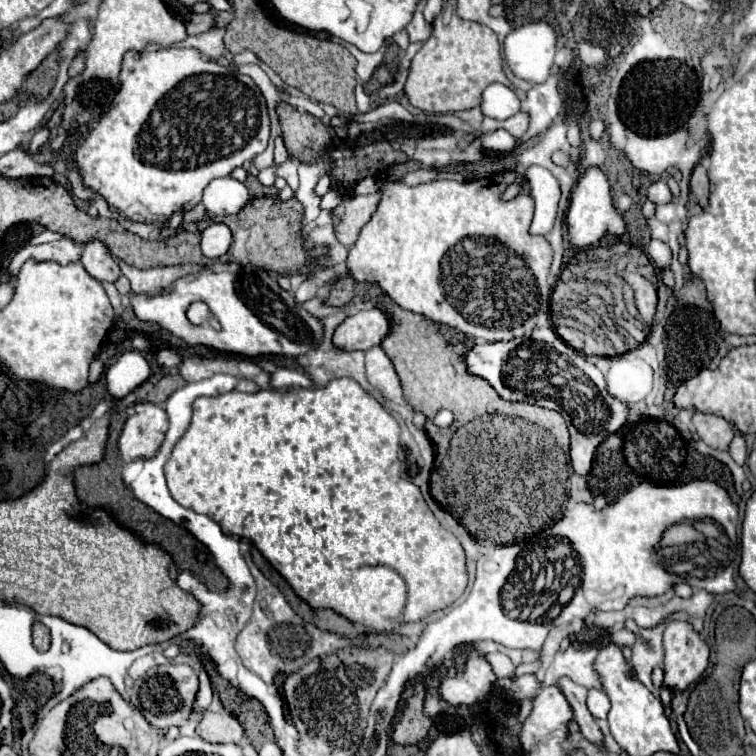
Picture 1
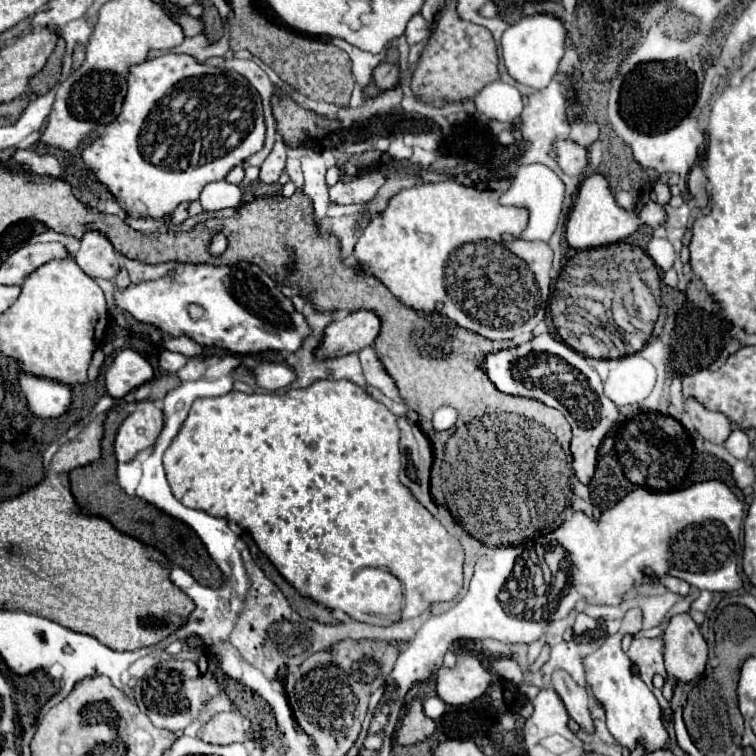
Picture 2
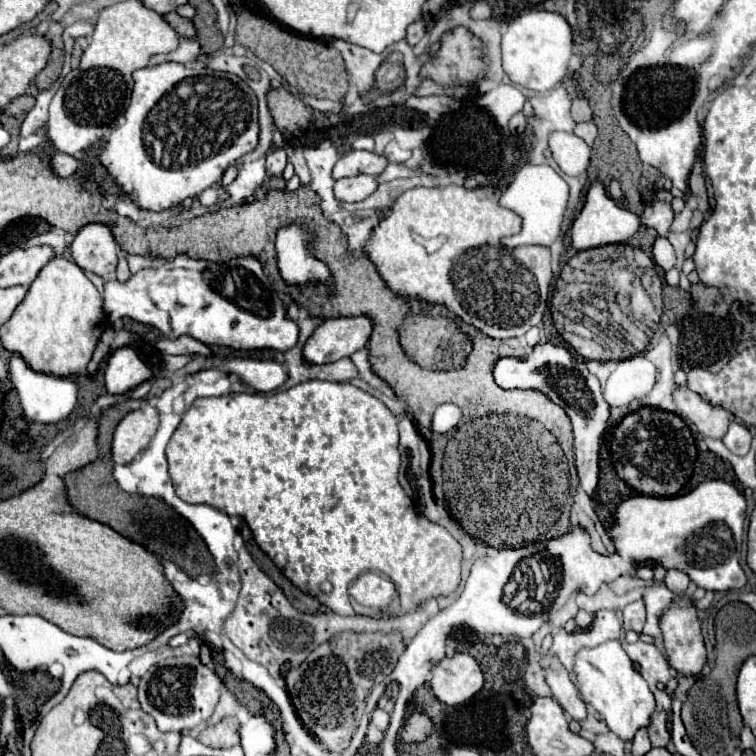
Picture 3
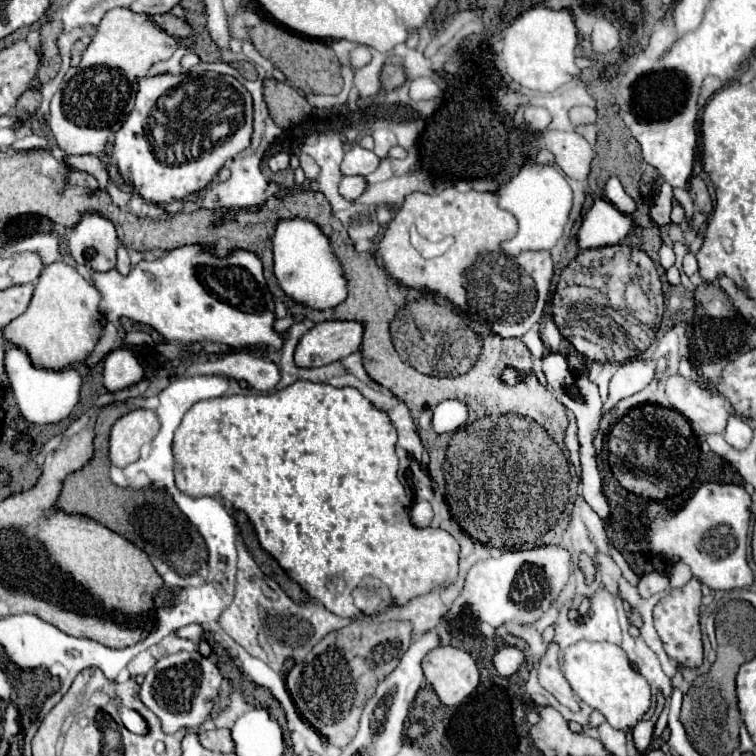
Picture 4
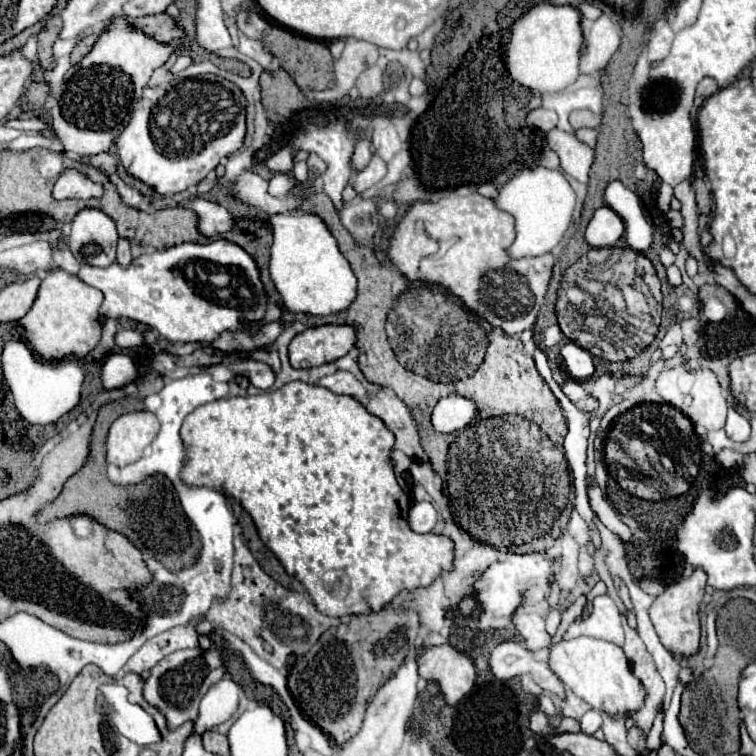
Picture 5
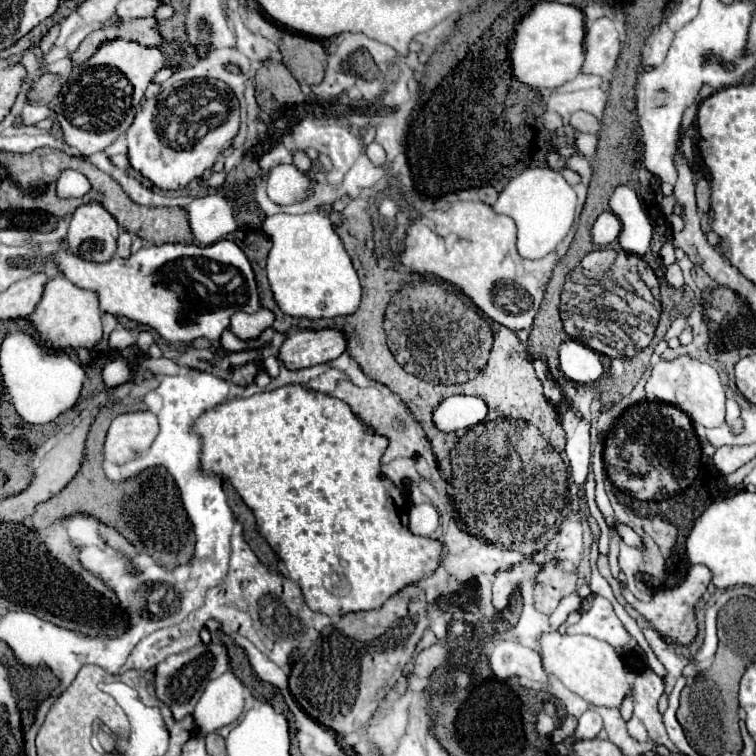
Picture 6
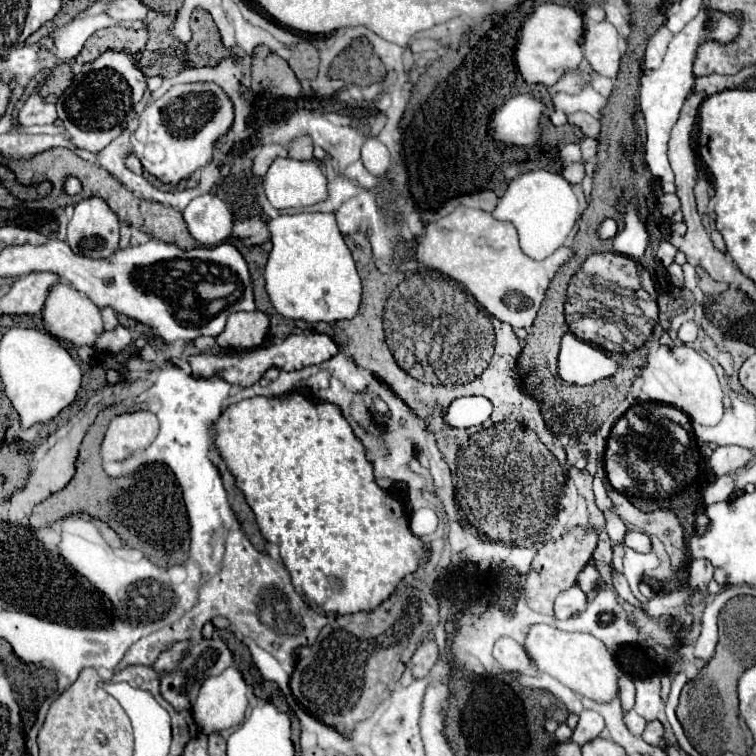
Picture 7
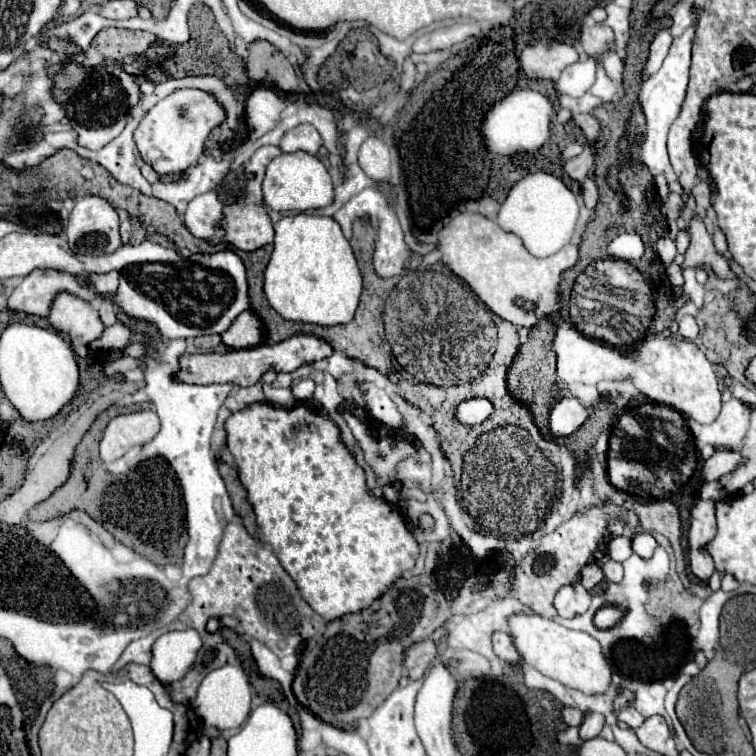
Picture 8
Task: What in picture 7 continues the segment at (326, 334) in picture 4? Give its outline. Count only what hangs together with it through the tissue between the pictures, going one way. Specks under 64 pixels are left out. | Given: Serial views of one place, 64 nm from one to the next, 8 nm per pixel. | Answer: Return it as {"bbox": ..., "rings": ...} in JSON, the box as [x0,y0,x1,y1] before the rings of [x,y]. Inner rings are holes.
{"bbox":[188,332,338,386],"rings":[[[312,332],[312,334],[292,334],[292,336],[284,338],[282,344],[270,344],[266,348],[256,348],[256,350],[248,350],[248,352],[244,350],[244,352],[234,352],[234,354],[224,354],[224,356],[196,354],[196,356],[190,356],[188,362],[192,366],[194,378],[220,376],[222,380],[226,380],[230,384],[238,382],[240,386],[252,386],[272,366],[286,370],[286,372],[292,372],[292,370],[300,370],[300,368],[310,366],[310,364],[320,364],[336,354],[338,354],[338,346],[334,344],[334,340],[330,336]]]}

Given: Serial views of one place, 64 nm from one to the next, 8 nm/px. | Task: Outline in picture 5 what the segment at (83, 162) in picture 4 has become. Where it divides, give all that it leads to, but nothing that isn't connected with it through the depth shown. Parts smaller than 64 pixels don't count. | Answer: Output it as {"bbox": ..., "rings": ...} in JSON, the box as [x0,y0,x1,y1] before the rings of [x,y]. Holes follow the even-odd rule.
{"bbox":[92,152,120,176],"rings":[[[102,152],[102,154],[98,154],[98,156],[94,156],[94,158],[92,158],[92,164],[94,164],[94,166],[98,166],[98,164],[104,164],[104,166],[106,166],[106,168],[104,168],[104,172],[110,176],[112,172],[116,172],[116,168],[118,168],[120,160],[118,160],[114,154]]]}

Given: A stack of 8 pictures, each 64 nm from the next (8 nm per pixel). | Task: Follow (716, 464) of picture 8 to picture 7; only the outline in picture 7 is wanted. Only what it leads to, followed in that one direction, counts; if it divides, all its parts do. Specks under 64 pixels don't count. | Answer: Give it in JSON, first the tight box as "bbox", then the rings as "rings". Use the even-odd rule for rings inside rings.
{"bbox":[708,446,752,476],"rings":[[[722,446],[716,448],[714,454],[710,456],[708,464],[712,468],[712,472],[716,476],[724,476],[724,474],[734,474],[740,468],[744,468],[748,462],[752,460],[752,452],[748,448],[740,448],[740,446]]]}

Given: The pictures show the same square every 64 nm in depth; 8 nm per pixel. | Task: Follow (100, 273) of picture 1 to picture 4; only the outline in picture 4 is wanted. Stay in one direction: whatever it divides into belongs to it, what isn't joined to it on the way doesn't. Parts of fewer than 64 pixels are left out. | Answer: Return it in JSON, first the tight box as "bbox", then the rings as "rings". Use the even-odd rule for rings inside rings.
{"bbox":[68,212,118,272],"rings":[[[84,212],[78,224],[70,230],[68,252],[78,264],[106,272],[116,266],[118,244],[114,224],[108,218]]]}

